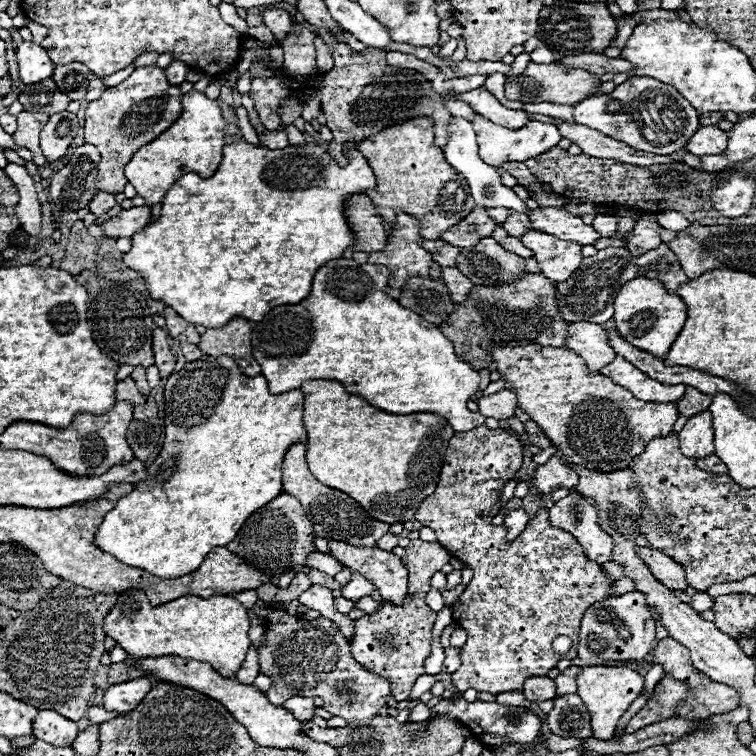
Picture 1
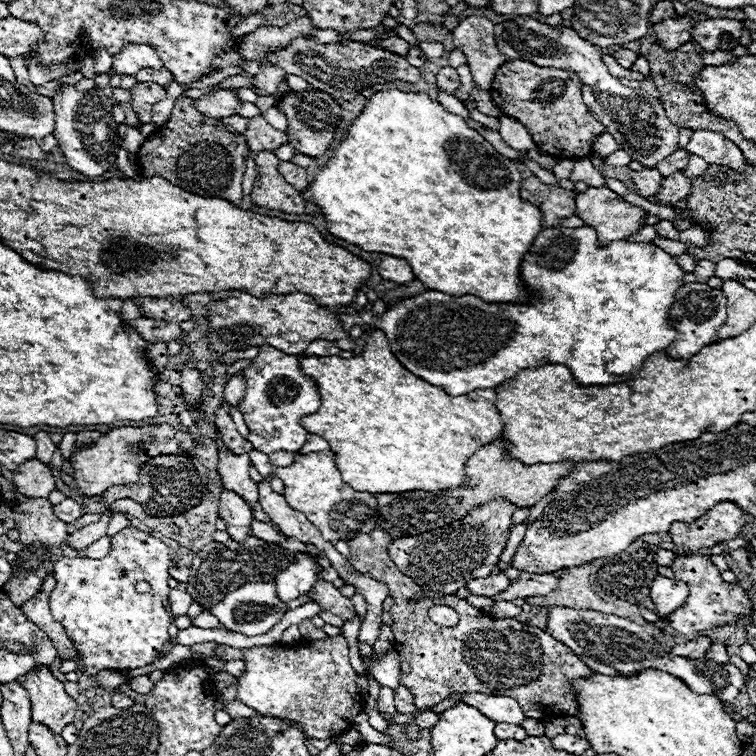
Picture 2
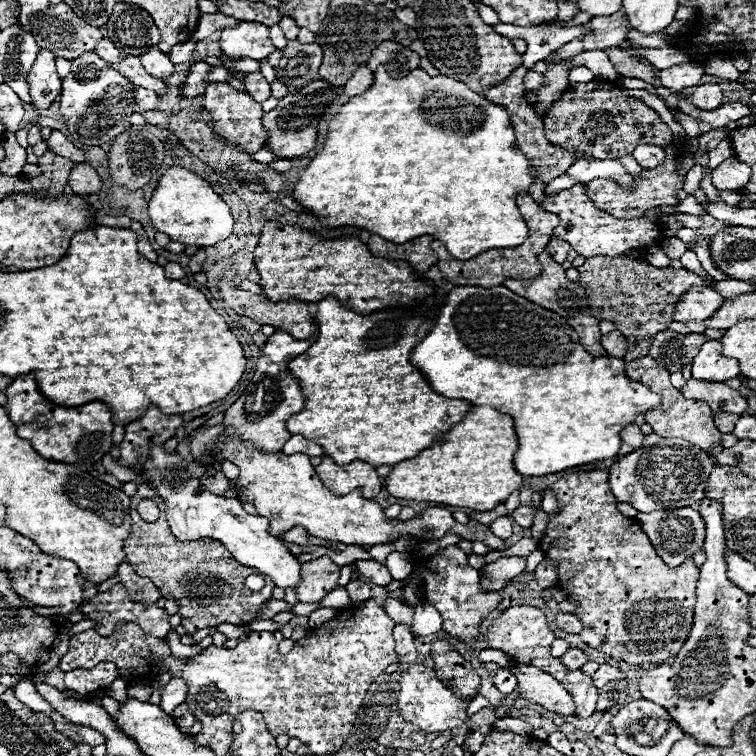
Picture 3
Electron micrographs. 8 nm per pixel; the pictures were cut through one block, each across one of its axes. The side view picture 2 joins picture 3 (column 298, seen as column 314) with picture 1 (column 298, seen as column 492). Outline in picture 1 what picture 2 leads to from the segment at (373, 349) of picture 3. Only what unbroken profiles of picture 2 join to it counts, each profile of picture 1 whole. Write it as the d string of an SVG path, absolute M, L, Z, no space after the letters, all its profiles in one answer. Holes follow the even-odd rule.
M204 356L196 362L188 362L166 380L164 398L164 446L146 470L148 476L154 478L138 482L128 496L118 500L116 508L110 510L98 526L94 544L128 566L170 580L198 570L212 548L226 546L234 540L246 518L282 492L282 458L294 442L306 440L306 430L302 426L304 394L300 390L270 394L264 376L244 376L236 362L226 356Z

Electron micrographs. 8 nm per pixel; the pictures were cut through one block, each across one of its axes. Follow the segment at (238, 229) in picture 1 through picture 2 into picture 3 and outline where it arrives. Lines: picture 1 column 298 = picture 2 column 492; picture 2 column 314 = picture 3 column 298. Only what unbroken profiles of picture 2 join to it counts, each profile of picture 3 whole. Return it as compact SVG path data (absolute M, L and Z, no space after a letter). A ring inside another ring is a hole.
M378 66L378 70L374 72L374 84L364 94L352 96L346 104L342 104L342 108L338 110L334 120L328 124L324 148L322 148L322 152L318 152L312 158L312 162L298 176L298 182L292 188L292 198L302 208L306 208L314 218L318 218L324 228L356 226L356 228L368 230L372 234L378 234L384 240L390 240L394 244L404 244L408 240L414 240L418 236L428 234L436 240L442 240L454 258L468 260L468 258L474 258L476 254L482 254L482 252L492 250L492 248L520 246L526 240L528 230L526 230L524 218L516 210L516 192L528 190L528 186L534 180L536 178L532 176L532 168L528 164L528 158L518 150L514 130L512 130L512 122L508 118L508 112L502 106L492 104L484 96L472 92L464 82L456 82L456 80L442 76L442 74L440 76L428 76L424 70L416 68L408 76L396 80L386 72L384 66Z

